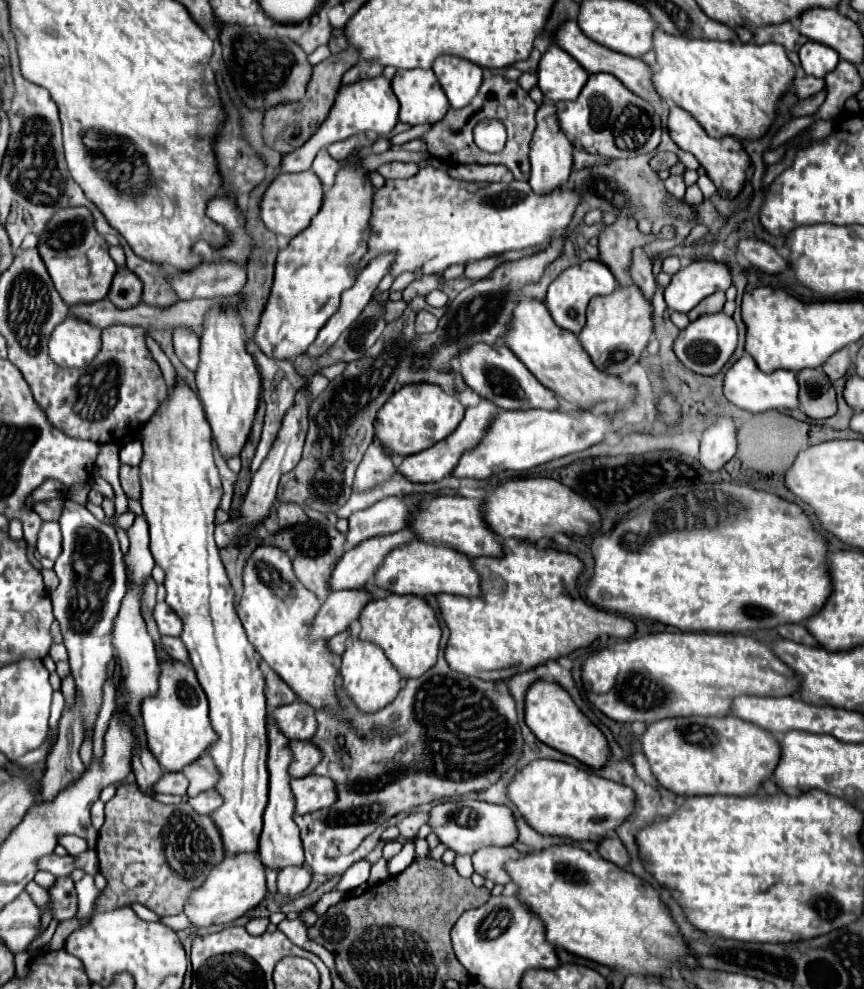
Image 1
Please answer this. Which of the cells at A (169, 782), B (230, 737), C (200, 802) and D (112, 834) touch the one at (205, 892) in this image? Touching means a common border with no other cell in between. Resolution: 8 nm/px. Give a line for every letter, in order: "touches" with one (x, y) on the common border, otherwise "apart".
A: apart
B: touches (241, 852)
C: apart
D: touches (202, 883)

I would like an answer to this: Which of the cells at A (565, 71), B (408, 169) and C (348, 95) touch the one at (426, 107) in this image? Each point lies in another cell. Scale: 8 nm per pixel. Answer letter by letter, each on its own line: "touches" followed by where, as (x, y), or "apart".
A: apart
B: apart
C: touches (396, 98)

